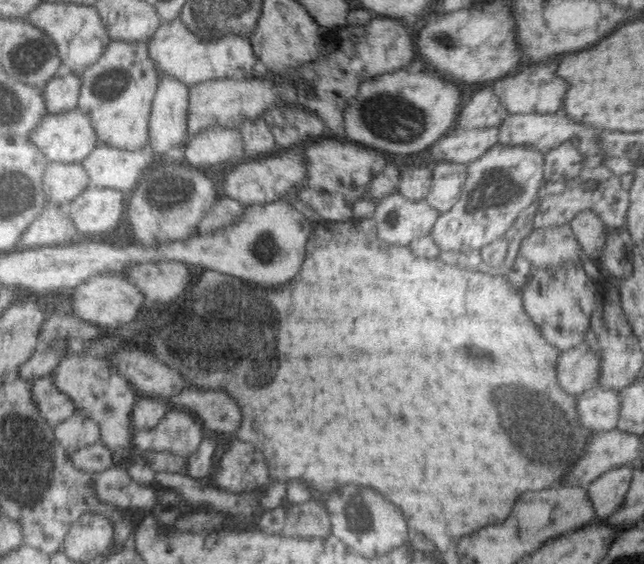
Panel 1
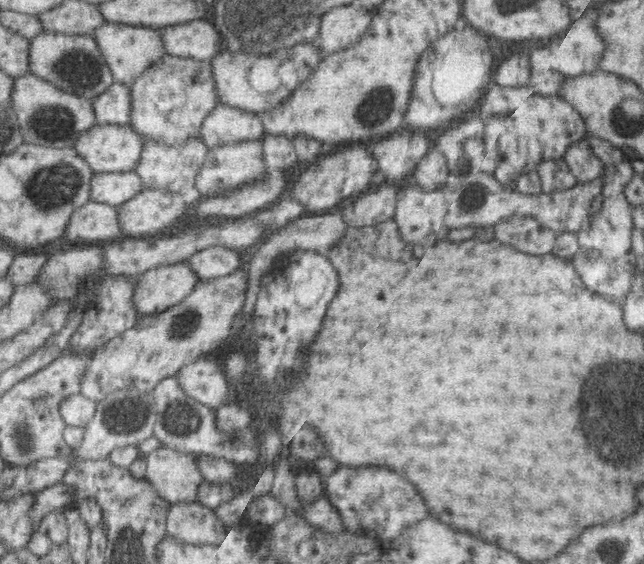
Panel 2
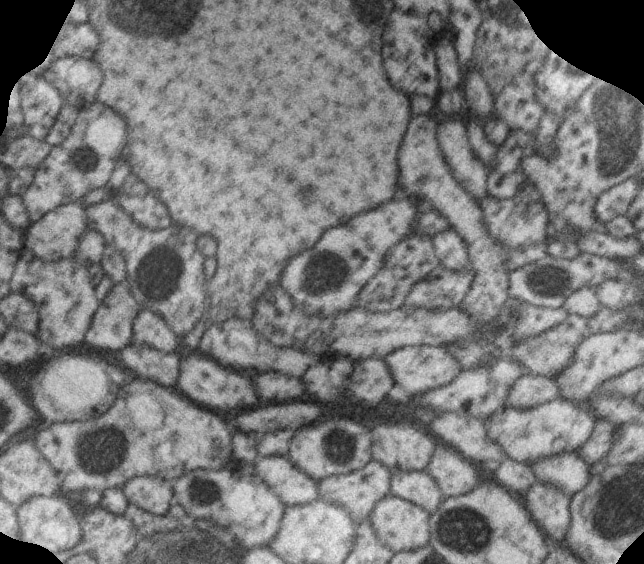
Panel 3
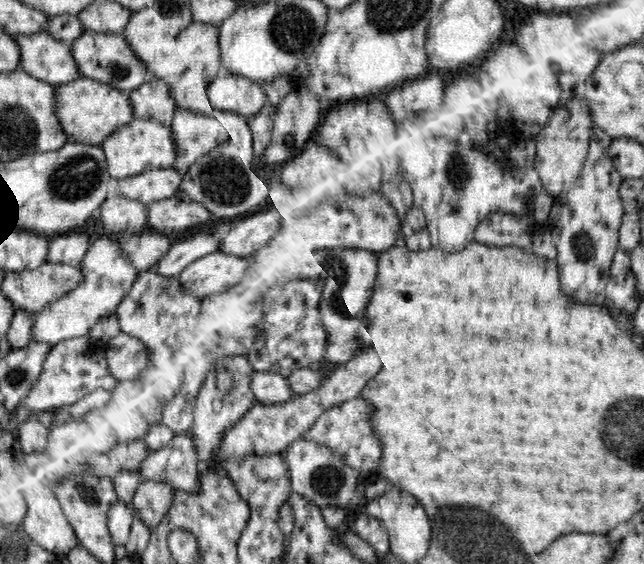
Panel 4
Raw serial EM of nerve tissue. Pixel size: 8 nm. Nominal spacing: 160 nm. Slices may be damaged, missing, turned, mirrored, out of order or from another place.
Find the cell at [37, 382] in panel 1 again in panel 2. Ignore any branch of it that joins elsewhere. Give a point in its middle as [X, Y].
[78, 410]

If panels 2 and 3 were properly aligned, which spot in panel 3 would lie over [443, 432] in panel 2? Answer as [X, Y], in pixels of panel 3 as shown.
[329, 76]

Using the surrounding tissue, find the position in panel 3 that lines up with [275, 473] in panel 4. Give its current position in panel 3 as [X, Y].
[478, 169]

